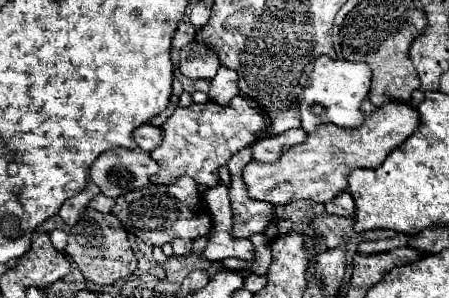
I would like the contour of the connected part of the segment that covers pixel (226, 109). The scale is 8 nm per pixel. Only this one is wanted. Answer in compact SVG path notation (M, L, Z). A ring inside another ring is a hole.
M236 96L230 106L218 106L216 102L190 104L188 108L178 106L162 128L164 142L152 152L152 158L160 164L160 172L152 178L154 184L168 186L180 176L190 176L198 186L210 188L220 182L218 168L226 166L238 150L254 144L268 126L260 110L244 96Z

